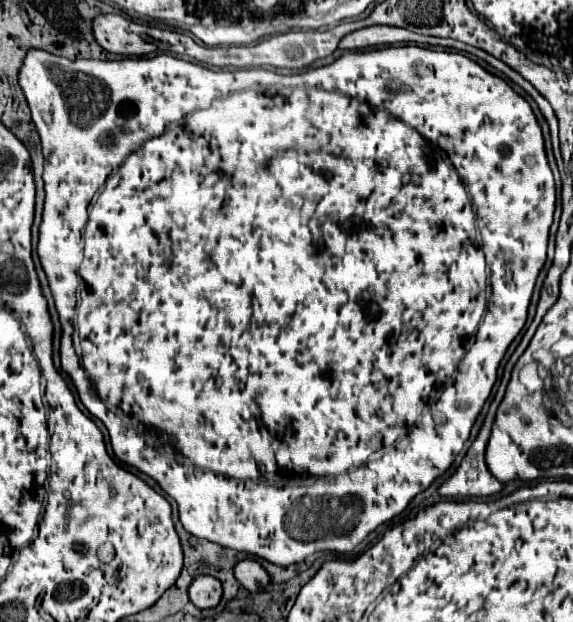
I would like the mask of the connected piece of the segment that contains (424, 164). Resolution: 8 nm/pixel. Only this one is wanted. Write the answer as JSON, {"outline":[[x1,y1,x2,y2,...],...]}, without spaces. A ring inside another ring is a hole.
{"outline":[[411,44,345,52,327,66,314,68,311,64,295,71,261,66,219,68,177,56,175,48,173,54,118,60,69,60,43,50,29,50,19,72,19,84,29,102,45,156,43,180,47,196,37,252,63,326,61,368,71,376,85,408,109,430,115,456,123,464,135,466,151,476,165,494,175,498,179,504,179,520,187,532,195,538,265,558,277,566,299,564,309,554,321,550,351,552,379,524,401,514,419,492,445,474,461,452,477,414,491,394,499,362,525,326,535,280,547,260,547,238,555,210,555,182,547,164,541,126,523,96,503,78,487,72,465,54],[355,96,365,96,367,102,377,108,355,100],[137,152,142,152,145,158,127,159],[471,200,477,208,479,244,475,238],[79,284,81,360,71,340,71,318,77,306]]}

